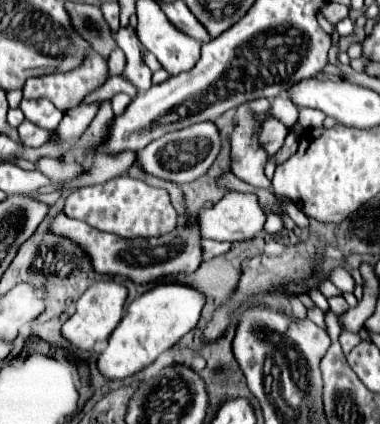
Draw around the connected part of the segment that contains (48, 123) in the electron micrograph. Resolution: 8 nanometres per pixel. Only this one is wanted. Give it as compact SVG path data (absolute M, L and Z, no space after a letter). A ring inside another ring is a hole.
M23 99L19 107L25 113L25 119L45 129L55 129L63 119L63 111L59 111L49 99Z

